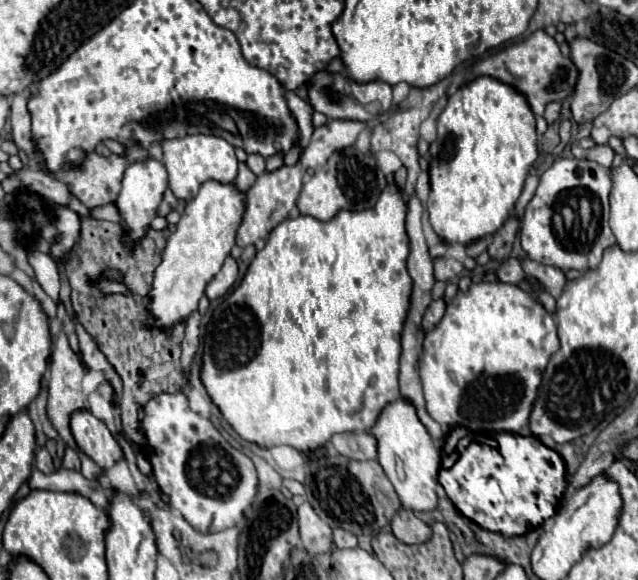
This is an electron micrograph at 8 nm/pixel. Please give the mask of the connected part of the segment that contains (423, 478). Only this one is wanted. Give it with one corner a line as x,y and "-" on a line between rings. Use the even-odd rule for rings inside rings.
403,396
387,404
377,422
367,430
377,440
377,462
391,480
401,506
411,512
431,512
437,508
437,486
441,468
441,448
435,446
427,428
417,416
415,406

